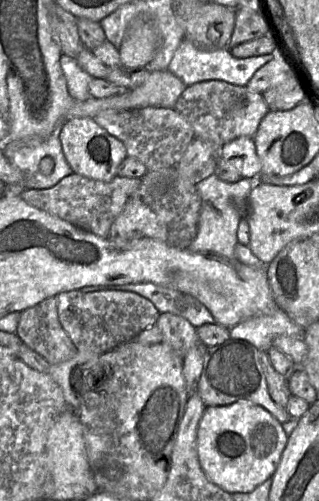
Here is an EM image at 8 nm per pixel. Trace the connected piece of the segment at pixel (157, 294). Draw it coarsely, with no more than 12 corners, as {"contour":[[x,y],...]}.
{"contour":[[153,283],[87,286],[89,292],[136,293],[160,314],[185,318],[195,329],[214,324],[197,299]]}

